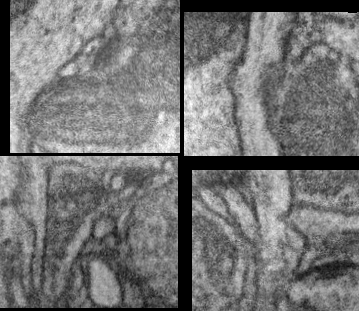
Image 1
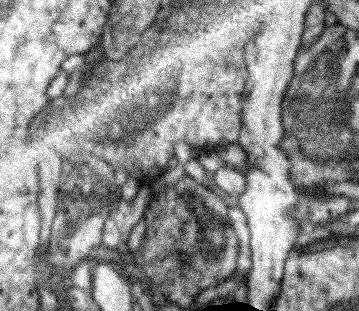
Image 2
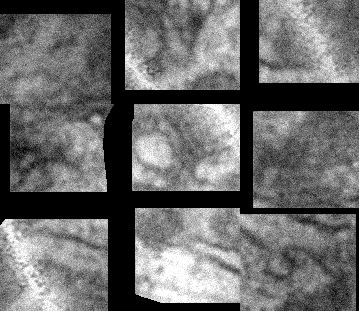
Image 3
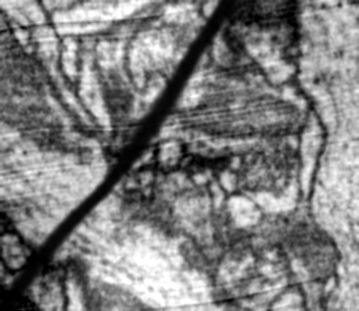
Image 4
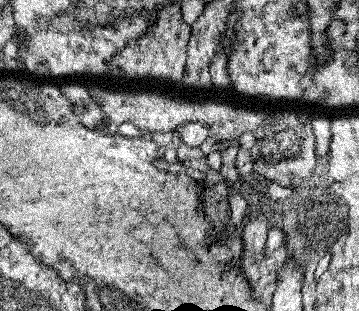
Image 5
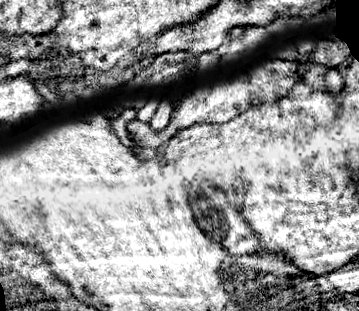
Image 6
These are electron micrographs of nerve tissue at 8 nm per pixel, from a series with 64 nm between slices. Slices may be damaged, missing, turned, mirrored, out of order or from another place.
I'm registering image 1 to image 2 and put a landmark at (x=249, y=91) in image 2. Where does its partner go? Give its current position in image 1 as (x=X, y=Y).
(x=241, y=114)

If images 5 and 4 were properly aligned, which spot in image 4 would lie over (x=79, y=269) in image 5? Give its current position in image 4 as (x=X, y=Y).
(x=63, y=271)

